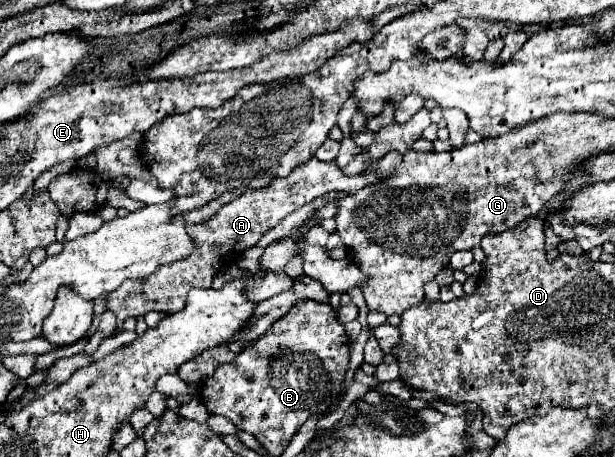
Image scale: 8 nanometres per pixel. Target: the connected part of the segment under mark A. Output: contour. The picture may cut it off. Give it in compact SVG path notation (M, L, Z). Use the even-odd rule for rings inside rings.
M312 156L308 162L294 168L290 176L274 178L268 186L260 190L248 190L236 200L224 204L210 220L186 226L186 232L192 238L194 248L196 248L188 258L174 262L174 264L160 266L148 280L138 280L138 282L126 280L118 290L108 294L106 310L118 316L116 332L122 330L122 324L130 316L138 318L150 310L162 312L162 314L178 312L184 306L186 294L190 292L190 288L210 288L214 276L220 270L220 264L224 270L232 254L242 254L244 250L252 248L270 228L274 228L288 214L302 208L306 202L312 202L314 198L324 196L328 192L354 194L360 188L368 186L368 182L376 182L376 174L362 172L356 176L346 176L344 170L340 170L336 162L320 162L316 156Z

